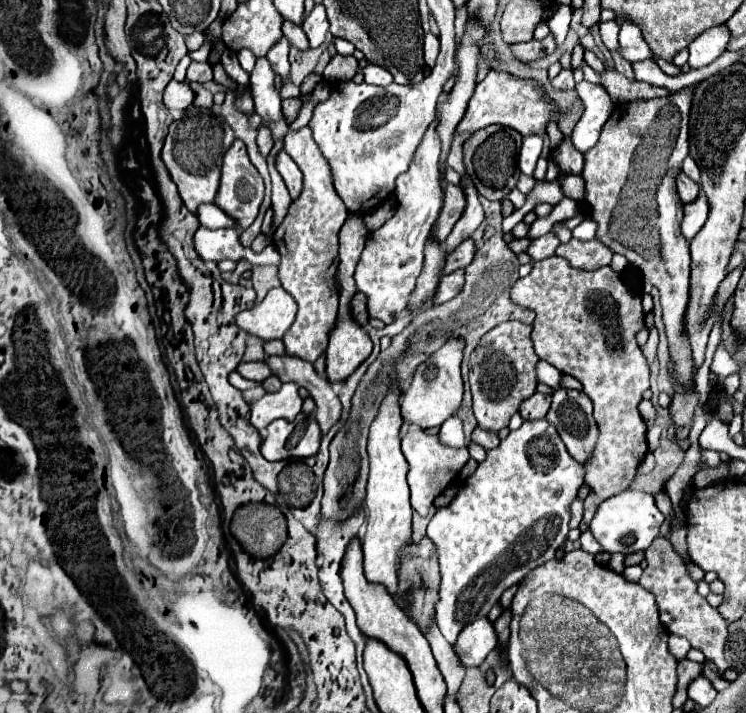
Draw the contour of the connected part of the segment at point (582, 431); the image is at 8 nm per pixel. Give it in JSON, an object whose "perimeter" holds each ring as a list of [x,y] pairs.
{"perimeter":[[[575,389],[555,391],[547,419],[557,427],[573,459],[579,463],[591,459],[599,429],[593,419],[593,403],[585,393]]]}

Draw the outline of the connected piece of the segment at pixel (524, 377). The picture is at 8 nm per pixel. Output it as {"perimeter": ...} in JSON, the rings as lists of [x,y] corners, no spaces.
{"perimeter":[[[505,321],[485,333],[477,345],[477,349],[471,353],[469,359],[469,383],[471,383],[471,393],[473,393],[473,413],[479,421],[479,427],[487,431],[499,431],[509,425],[509,419],[513,413],[517,413],[519,405],[523,399],[531,397],[537,387],[537,375],[535,375],[535,365],[539,361],[533,343],[531,343],[531,325],[525,325],[521,321]]]}

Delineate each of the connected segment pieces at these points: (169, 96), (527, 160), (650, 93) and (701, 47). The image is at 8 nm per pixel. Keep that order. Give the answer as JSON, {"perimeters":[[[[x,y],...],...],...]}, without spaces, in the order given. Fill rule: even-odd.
{"perimeters":[[[[169,81],[169,85],[165,87],[165,93],[163,93],[163,105],[169,109],[169,111],[183,111],[187,107],[193,105],[193,91],[189,89],[187,83],[179,83],[179,81]]],[[[529,135],[523,139],[523,145],[519,149],[519,169],[525,175],[533,175],[535,163],[541,155],[541,145],[543,145],[543,137],[541,135]]],[[[583,65],[581,69],[585,73],[585,81],[603,85],[609,91],[613,103],[617,103],[617,101],[631,101],[631,99],[663,97],[667,93],[663,87],[657,87],[657,85],[651,85],[651,83],[643,83],[643,81],[631,81],[625,75],[617,73],[617,71],[595,73],[589,65]]],[[[717,25],[709,31],[703,31],[691,45],[689,45],[689,67],[691,69],[701,69],[709,63],[713,63],[729,43],[729,35],[723,25]]]]}

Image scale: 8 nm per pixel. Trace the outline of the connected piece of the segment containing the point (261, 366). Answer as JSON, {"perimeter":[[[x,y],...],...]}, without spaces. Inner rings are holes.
{"perimeter":[[[239,363],[237,373],[241,377],[257,381],[257,383],[263,383],[271,375],[271,371],[269,371],[269,367],[265,363]]]}

